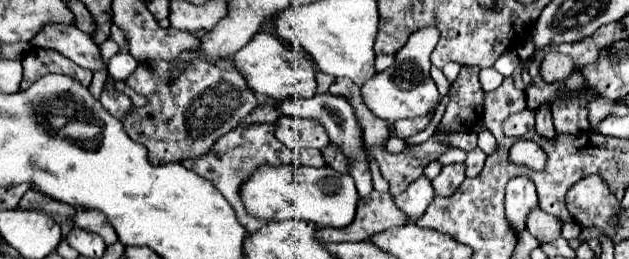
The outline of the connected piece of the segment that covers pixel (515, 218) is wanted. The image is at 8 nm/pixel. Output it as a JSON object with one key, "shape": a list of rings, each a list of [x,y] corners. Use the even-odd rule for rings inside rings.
{"shape":[[[529,178],[509,180],[505,194],[505,218],[509,220],[509,228],[515,234],[515,238],[519,238],[521,232],[527,228],[527,216],[537,206],[537,192]]]}

